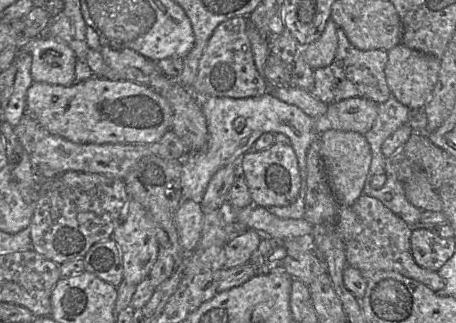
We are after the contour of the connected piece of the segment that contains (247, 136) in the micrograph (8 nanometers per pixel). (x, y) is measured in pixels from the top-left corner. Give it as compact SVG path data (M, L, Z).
M266 92L263 95L247 97L247 98L230 98L230 97L215 97L208 95L194 94L201 111L206 119L208 141L206 147L198 152L187 153L182 159L181 172L181 193L182 201L193 200L200 203L203 194L208 186L213 175L222 167L228 164L236 164L243 154L251 150L253 143L263 133L281 133L287 136L290 140L291 146L297 156L298 167L301 175L301 188L297 199L288 206L284 207L270 207L271 213L282 219L300 219L304 216L304 197L306 191L305 177L306 177L306 155L307 151L314 140L319 137L319 134L314 128L314 119L305 114L300 108L295 105L285 103L270 93Z

